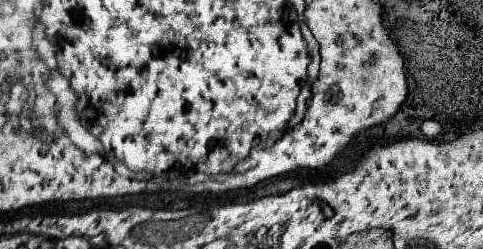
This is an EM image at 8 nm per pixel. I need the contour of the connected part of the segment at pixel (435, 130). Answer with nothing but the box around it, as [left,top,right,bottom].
[421,120,445,140]

